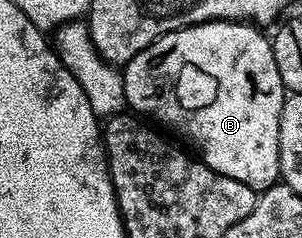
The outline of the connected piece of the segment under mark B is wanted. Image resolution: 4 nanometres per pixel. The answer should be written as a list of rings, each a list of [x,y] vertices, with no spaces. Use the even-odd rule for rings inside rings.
[[[215,19],[213,23],[199,23],[191,27],[184,27],[181,31],[171,31],[154,40],[142,53],[138,53],[129,63],[123,64],[124,92],[126,104],[137,116],[149,115],[161,123],[161,128],[169,127],[176,135],[181,135],[189,148],[196,147],[195,154],[200,162],[205,163],[210,169],[222,173],[226,177],[234,177],[234,181],[242,181],[242,185],[251,187],[253,191],[262,193],[267,187],[280,179],[280,154],[278,153],[278,133],[280,132],[280,114],[286,98],[286,92],[282,85],[282,77],[278,77],[278,64],[274,62],[274,49],[271,38],[264,35],[259,26],[243,21],[229,21]]]

